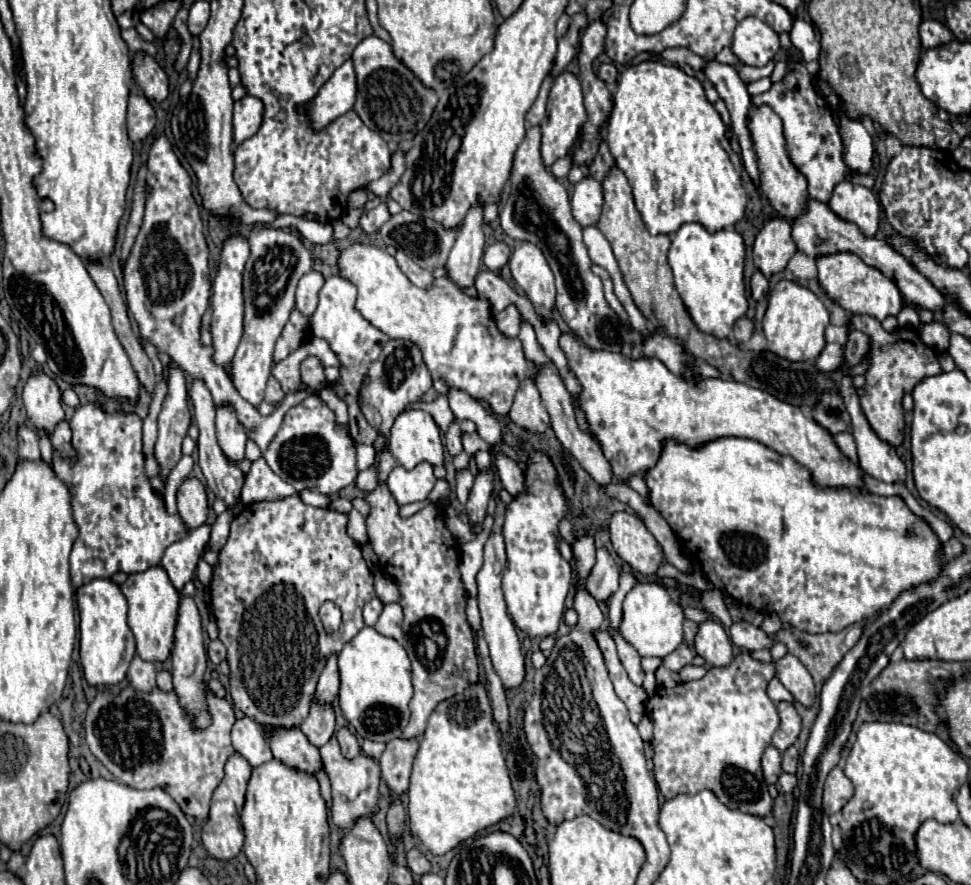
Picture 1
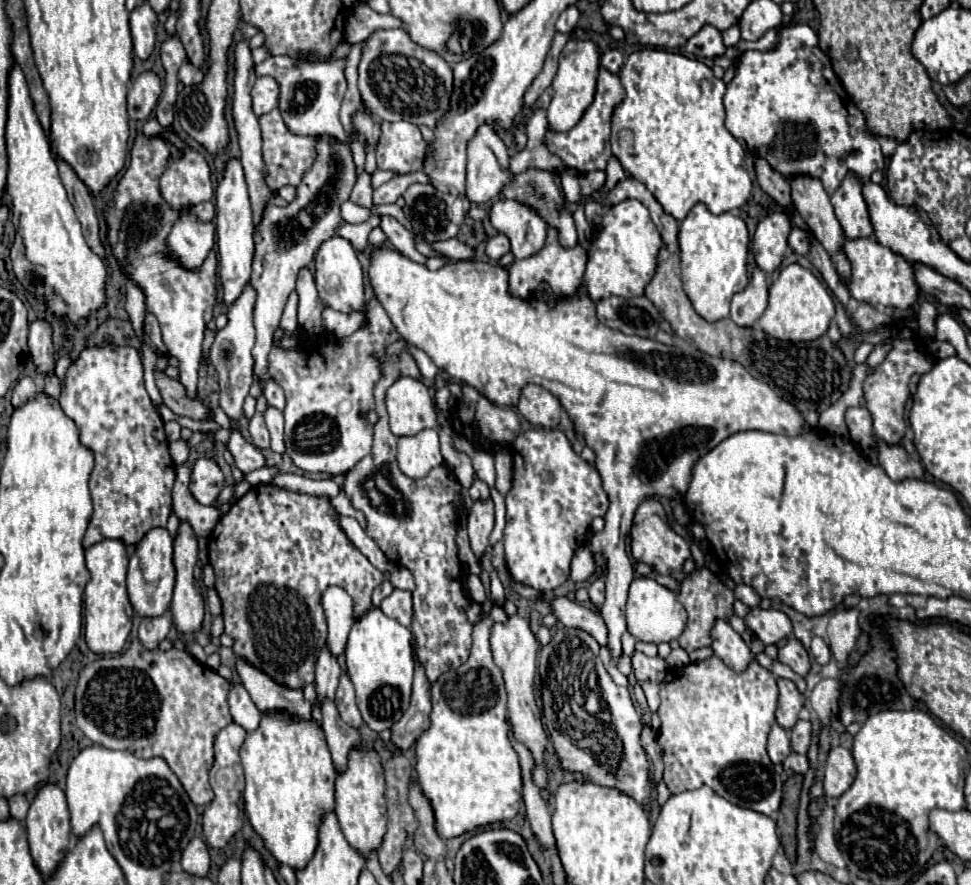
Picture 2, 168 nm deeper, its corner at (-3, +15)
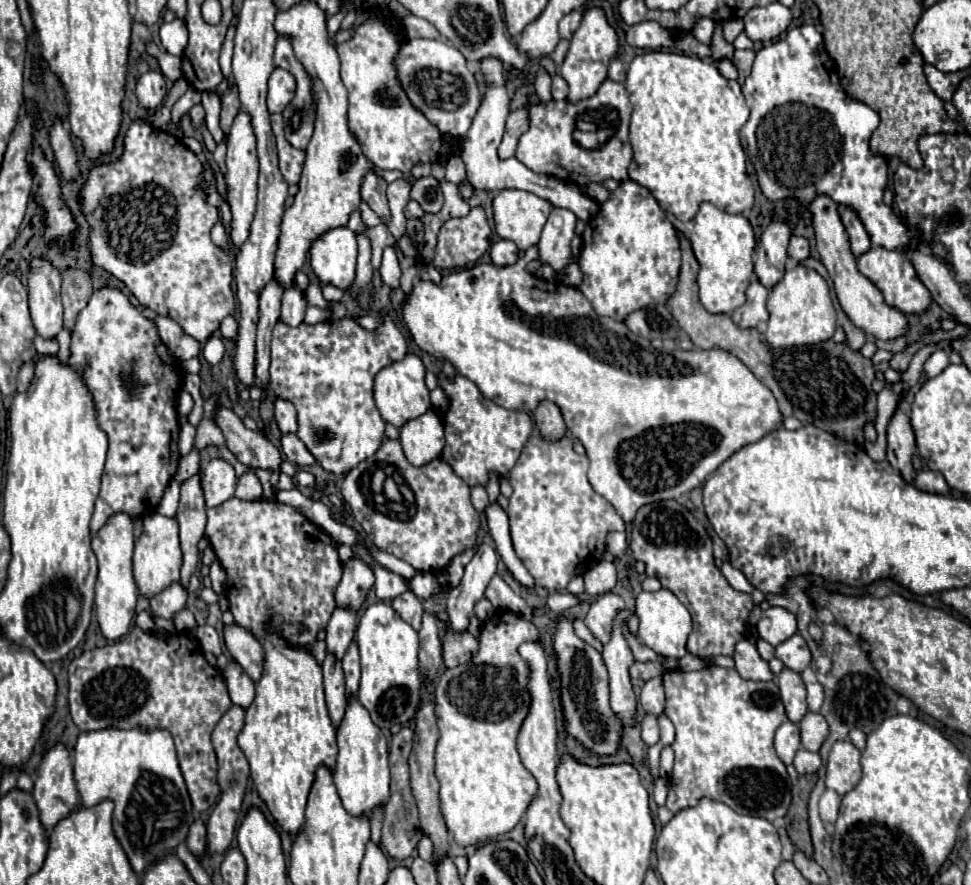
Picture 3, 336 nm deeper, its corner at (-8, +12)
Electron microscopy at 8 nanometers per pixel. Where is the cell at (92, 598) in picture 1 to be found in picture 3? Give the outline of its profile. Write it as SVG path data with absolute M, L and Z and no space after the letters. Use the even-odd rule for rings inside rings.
M114 512L108 518L108 524L100 528L96 536L92 536L92 550L98 558L98 576L96 576L96 618L102 634L108 640L122 638L136 616L136 598L138 588L132 576L132 550L134 550L134 522L136 516L128 516L126 512Z

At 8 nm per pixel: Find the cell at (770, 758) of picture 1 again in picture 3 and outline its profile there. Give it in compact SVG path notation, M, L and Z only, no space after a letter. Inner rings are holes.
M786 720L778 730L776 730L776 738L774 738L774 748L778 758L784 764L792 764L794 754L800 748L800 728L798 724L792 724L790 720Z

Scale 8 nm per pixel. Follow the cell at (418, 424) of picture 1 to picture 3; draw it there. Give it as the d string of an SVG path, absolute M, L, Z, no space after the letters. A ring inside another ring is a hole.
M406 354L404 360L392 362L390 366L382 368L374 378L374 402L384 422L394 424L396 428L402 428L404 422L418 418L424 414L430 404L430 392L424 384L424 364L416 354Z

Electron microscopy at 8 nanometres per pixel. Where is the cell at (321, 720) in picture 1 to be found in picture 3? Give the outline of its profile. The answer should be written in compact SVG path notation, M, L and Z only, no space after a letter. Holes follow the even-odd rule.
M336 606L336 610L332 612L330 622L326 626L326 646L336 658L342 658L348 644L352 642L356 632L356 622L358 614L350 608Z

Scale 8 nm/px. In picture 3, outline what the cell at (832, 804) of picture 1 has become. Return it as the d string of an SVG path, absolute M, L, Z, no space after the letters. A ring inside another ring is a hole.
M838 740L828 756L826 786L844 796L858 784L860 776L860 750L850 740Z

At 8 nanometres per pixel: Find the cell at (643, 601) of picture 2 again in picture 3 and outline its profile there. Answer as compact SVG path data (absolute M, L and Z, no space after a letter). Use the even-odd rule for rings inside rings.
M666 588L658 592L640 592L636 596L636 614L640 620L638 638L652 648L662 658L676 658L680 660L686 654L686 640L692 632L692 618L688 608Z

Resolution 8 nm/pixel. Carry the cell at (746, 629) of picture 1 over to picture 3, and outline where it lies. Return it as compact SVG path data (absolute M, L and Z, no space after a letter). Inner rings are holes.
M772 606L762 614L756 628L758 628L758 634L766 642L770 642L772 646L778 646L780 642L784 642L792 634L796 634L796 616L792 612L788 612L786 608Z

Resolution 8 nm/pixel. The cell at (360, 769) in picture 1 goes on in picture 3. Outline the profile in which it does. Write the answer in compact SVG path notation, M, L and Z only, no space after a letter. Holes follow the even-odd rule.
M326 652L326 658L322 662L322 672L324 672L324 692L326 692L328 712L330 712L332 724L338 726L346 710L346 688L344 688L342 662L330 652Z

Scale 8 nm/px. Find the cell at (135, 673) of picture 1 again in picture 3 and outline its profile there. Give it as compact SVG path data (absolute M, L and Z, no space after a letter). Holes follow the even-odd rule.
M180 580L172 582L168 588L164 588L164 592L150 598L150 610L162 618L172 618L172 614L182 610L184 606L186 606L186 588L180 584Z

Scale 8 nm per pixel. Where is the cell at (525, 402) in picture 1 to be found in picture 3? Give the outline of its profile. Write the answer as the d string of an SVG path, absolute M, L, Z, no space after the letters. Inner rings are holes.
M544 400L534 410L534 422L536 422L536 428L540 430L540 436L548 442L556 442L566 436L566 424L564 424L562 412L556 404L548 400Z

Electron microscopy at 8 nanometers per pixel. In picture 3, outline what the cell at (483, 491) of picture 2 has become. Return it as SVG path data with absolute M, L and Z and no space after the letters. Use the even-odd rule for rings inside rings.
M490 504L486 508L486 518L488 518L488 526L490 526L490 534L496 542L496 550L500 552L506 568L514 574L514 578L524 584L524 586L534 586L534 580L530 576L530 572L524 568L524 564L520 562L520 558L516 556L514 548L512 548L512 540L510 540L510 530L508 530L508 514L500 508L500 504Z

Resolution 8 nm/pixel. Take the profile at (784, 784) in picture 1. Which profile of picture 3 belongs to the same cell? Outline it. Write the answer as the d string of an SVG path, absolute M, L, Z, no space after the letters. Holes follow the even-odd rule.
M800 748L800 750L796 752L794 768L798 770L798 774L812 774L812 772L818 772L820 766L822 766L820 754L808 752L808 750L804 750L804 748Z

